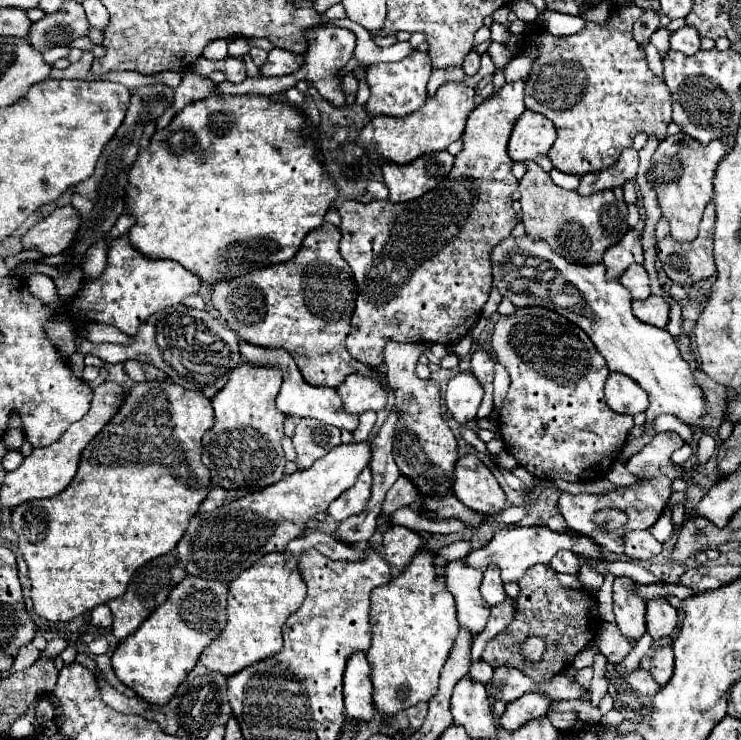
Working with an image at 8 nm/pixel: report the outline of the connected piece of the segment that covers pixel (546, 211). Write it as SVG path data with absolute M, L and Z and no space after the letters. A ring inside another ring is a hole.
M525 163L527 173L519 181L521 191L521 221L525 233L539 237L551 245L553 251L569 259L571 263L591 265L603 259L603 253L613 243L619 243L629 231L627 227L627 205L617 201L613 191L599 191L589 197L581 197L575 191L557 187L549 173L545 173L537 163Z

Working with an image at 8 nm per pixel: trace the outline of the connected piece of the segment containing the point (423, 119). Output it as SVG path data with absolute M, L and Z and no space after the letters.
M447 81L437 89L433 97L427 97L425 105L411 115L390 117L379 115L371 119L367 127L361 131L359 143L367 149L369 157L391 161L397 165L411 163L423 153L443 151L449 143L461 139L465 121L469 113L475 109L475 89L465 85L463 81Z

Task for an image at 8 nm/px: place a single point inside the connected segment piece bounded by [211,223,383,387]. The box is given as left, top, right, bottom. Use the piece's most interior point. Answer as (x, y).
(304, 305)

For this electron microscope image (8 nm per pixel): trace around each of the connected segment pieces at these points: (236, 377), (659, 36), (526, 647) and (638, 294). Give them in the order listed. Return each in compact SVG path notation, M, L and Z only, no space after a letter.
M243 361L229 375L227 385L211 399L215 425L203 437L203 463L211 471L211 483L223 489L263 489L285 475L285 453L281 447L285 413L277 411L275 399L281 387L277 365L255 365Z
M661 27L659 31L655 31L653 37L651 37L651 43L659 49L661 57L665 57L667 51L669 51L669 37L671 37L671 33L665 27Z
M529 637L529 639L523 643L523 647L521 647L521 655L523 655L523 659L529 661L529 663L541 661L543 653L545 653L545 641L543 641L541 637Z
M633 265L629 267L623 275L621 275L621 285L627 287L633 295L633 299L637 301L643 301L651 295L651 289L649 289L649 275L645 271L643 265Z

